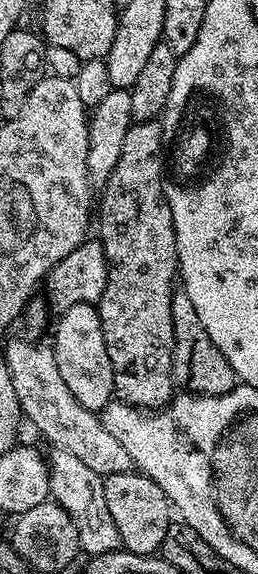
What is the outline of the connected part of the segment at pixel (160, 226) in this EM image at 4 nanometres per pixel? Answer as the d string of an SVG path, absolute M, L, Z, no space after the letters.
M160 120L138 121L130 125L127 136L123 139L123 151L119 151L119 163L115 163L115 171L111 171L99 193L99 240L105 247L109 270L107 287L103 287L101 300L96 304L97 314L103 327L103 339L107 343L107 355L113 364L113 392L116 400L142 411L163 409L175 396L171 299L175 292L173 281L175 285L179 270L175 227L169 201L165 198L165 130L166 126Z

